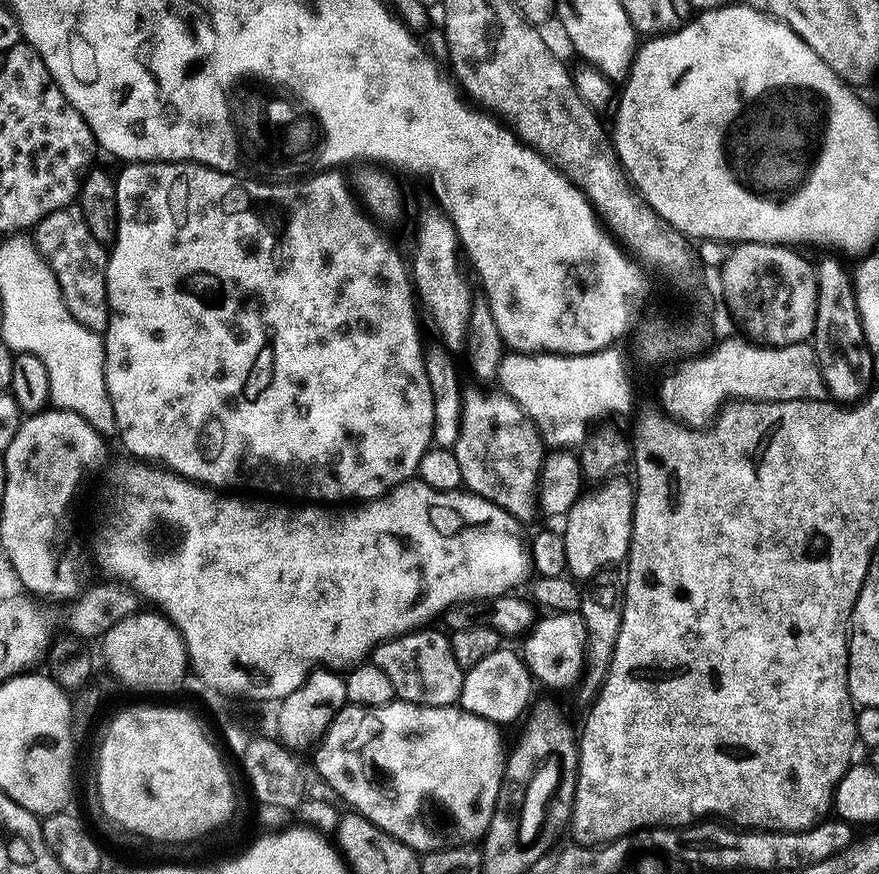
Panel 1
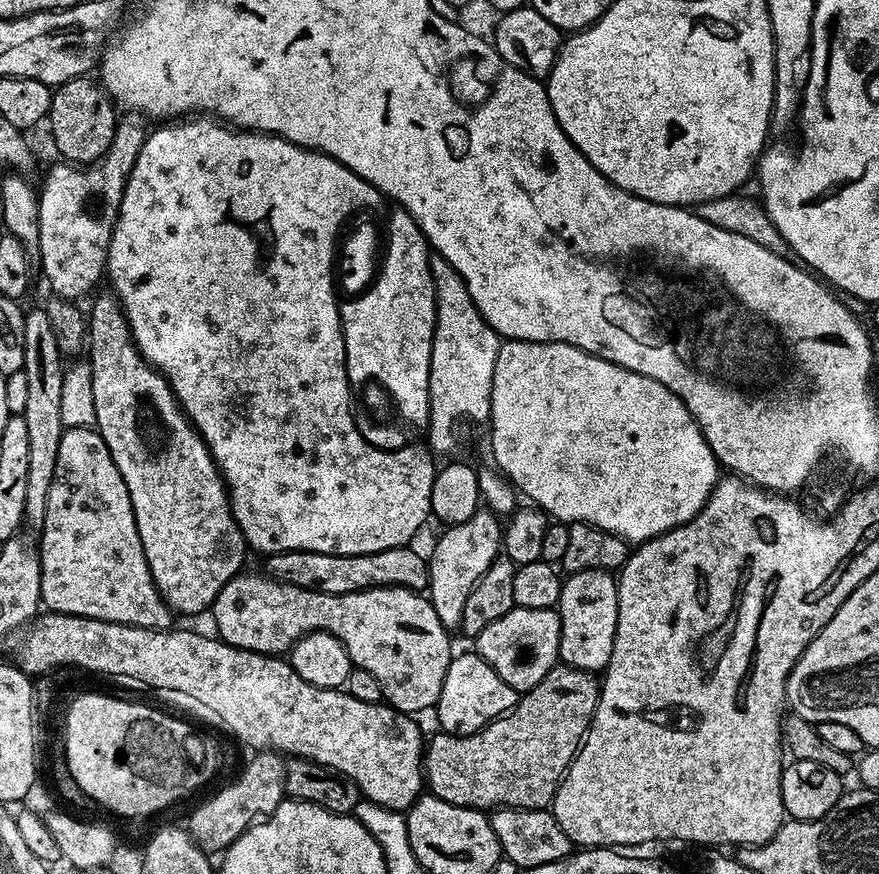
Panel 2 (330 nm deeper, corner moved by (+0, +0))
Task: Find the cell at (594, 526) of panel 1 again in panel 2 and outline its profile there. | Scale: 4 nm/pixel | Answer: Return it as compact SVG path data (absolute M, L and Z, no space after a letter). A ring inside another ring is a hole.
M587 568L571 573L567 579L562 583L558 603L560 660L571 668L607 669L610 654L614 650L614 634L618 622L617 577L603 568Z

